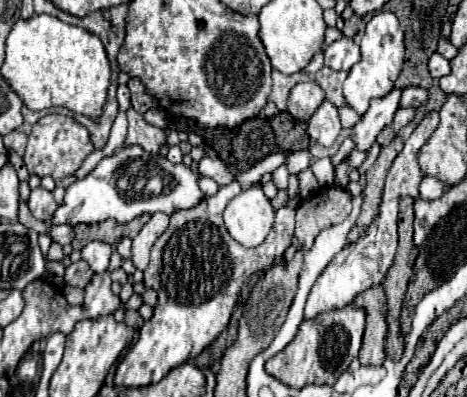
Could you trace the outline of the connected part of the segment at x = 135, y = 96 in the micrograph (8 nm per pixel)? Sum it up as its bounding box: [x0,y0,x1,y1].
[128,78,158,114]

